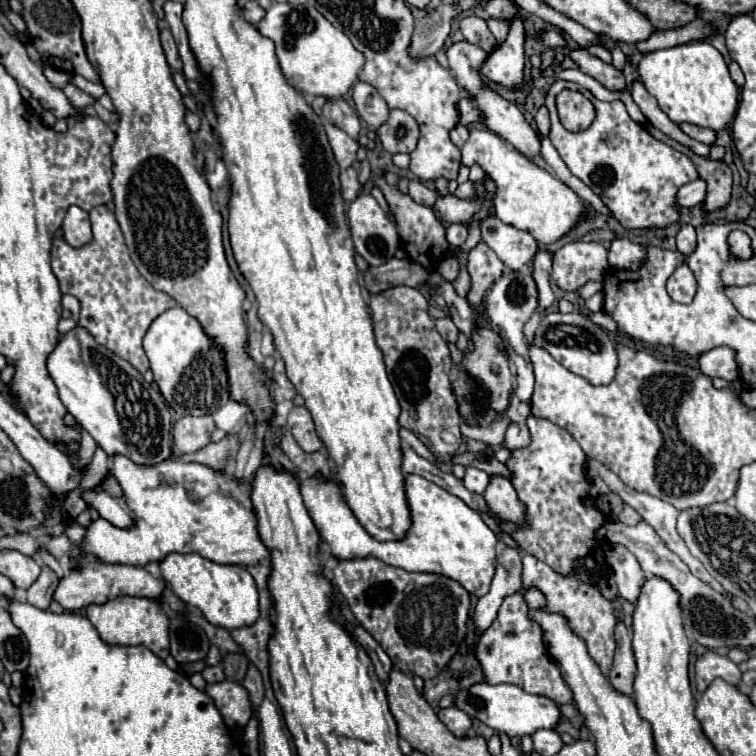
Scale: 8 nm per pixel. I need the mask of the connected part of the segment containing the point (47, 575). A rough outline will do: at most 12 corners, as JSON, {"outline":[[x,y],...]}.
{"outline":[[44,566],[40,578],[28,588],[28,602],[48,610],[58,576]]}

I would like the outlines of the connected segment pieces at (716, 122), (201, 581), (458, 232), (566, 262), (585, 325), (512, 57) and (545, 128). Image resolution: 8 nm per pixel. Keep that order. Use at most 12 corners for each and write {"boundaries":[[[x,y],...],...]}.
{"boundaries":[[[710,42],[648,52],[638,76],[676,124],[720,132],[740,90]],[[168,554],[172,592],[226,630],[260,616],[244,566]],[[450,224],[446,238],[454,246],[462,246],[468,228]],[[570,242],[554,252],[552,280],[562,290],[602,282],[606,248]],[[546,314],[534,344],[592,386],[608,386],[618,354],[590,318]],[[512,22],[480,74],[506,90],[522,90],[524,24]],[[546,106],[534,116],[538,132],[542,136],[550,134],[550,116]]]}

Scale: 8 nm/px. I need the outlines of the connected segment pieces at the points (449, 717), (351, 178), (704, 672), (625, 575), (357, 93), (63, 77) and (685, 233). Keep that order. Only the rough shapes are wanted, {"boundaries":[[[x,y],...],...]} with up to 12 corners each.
{"boundaries":[[[456,706],[438,710],[454,736],[470,736],[470,716]],[[340,172],[342,198],[352,202],[360,194],[358,172]],[[706,652],[696,662],[698,692],[714,678],[738,686],[742,672],[738,664],[716,652]],[[612,544],[608,566],[618,594],[634,604],[646,576],[634,554]],[[366,82],[354,84],[360,118],[378,128],[390,110],[378,90]],[[46,65],[43,73],[52,86],[64,88],[72,78]],[[684,224],[676,234],[676,246],[686,256],[696,246],[696,232]]]}

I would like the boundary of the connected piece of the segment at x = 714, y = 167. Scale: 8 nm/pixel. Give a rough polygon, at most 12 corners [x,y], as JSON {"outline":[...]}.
{"outline":[[653,126],[654,138],[670,144],[696,164],[708,184],[704,212],[728,206],[732,172],[724,162],[696,156]]}

